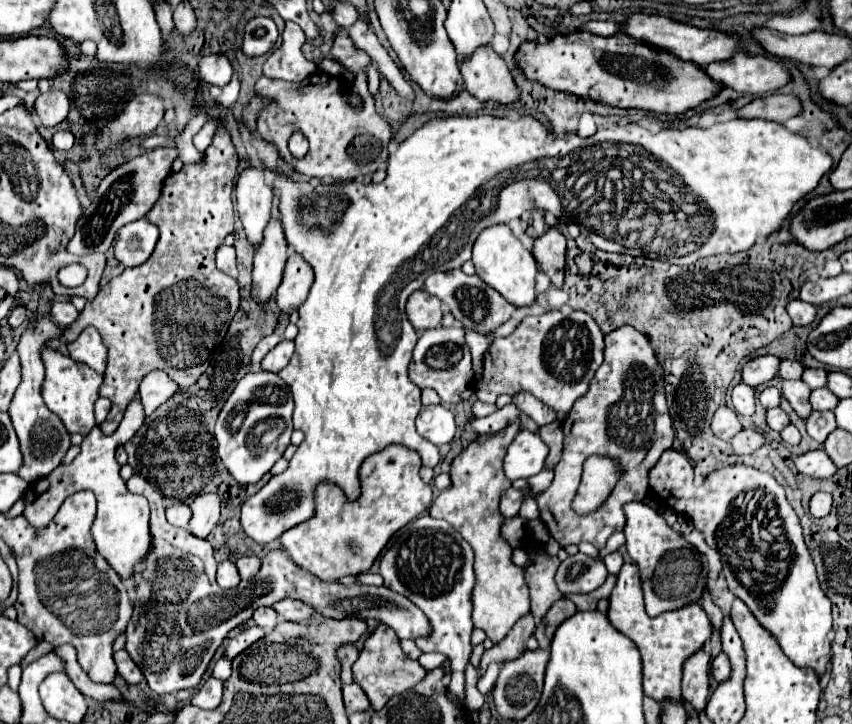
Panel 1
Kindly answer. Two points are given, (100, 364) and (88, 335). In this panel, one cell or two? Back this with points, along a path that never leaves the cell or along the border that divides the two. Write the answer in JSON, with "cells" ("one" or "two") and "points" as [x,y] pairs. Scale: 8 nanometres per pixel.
{"cells":"one","points":[[84,352]]}

